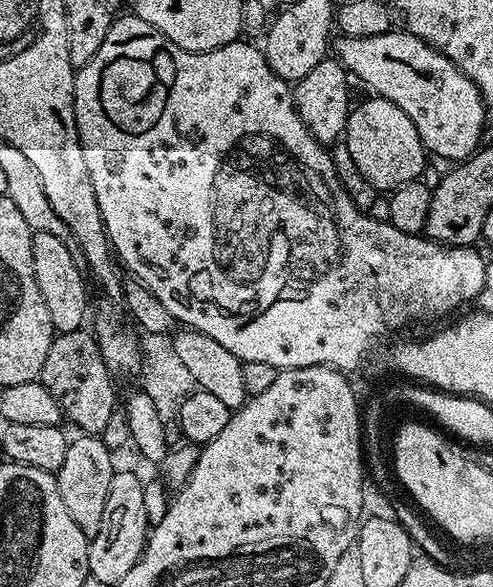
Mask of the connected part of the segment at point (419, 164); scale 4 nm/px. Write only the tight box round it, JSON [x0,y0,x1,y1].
[346,96,426,192]

